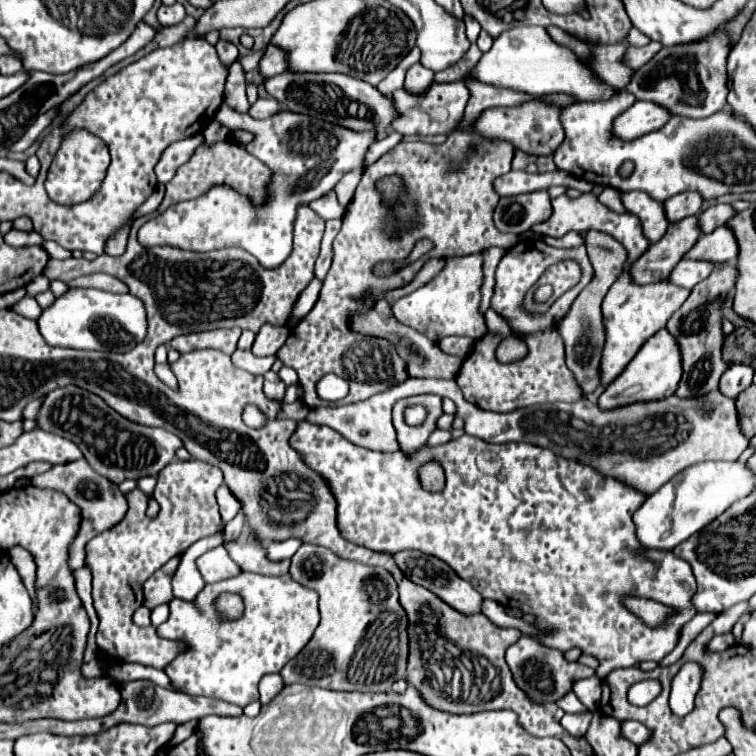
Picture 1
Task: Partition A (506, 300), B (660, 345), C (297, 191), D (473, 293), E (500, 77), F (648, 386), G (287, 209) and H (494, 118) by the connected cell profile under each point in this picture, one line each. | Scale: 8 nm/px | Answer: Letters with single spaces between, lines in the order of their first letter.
A
B F
C G
D
E
H

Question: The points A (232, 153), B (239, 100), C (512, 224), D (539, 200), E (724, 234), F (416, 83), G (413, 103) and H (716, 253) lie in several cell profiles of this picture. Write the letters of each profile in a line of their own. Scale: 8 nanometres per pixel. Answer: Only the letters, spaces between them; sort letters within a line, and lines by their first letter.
A
B
C D
E H
F
G

